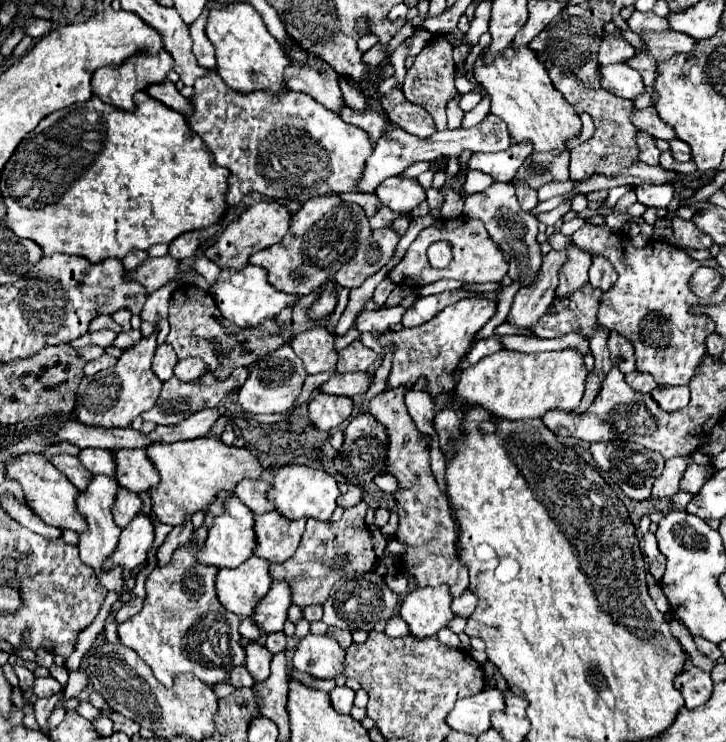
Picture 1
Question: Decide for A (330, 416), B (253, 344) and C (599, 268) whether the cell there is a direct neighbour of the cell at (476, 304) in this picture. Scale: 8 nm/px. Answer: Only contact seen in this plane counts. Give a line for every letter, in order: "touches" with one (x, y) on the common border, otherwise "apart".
A: apart
B: apart
C: apart

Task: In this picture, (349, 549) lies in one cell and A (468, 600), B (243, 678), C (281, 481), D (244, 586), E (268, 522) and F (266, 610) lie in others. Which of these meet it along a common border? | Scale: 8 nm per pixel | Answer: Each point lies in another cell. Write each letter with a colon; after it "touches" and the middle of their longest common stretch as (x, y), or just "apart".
A: apart
B: apart
C: touches (317, 519)
D: touches (270, 572)
E: touches (297, 546)
F: touches (290, 586)

